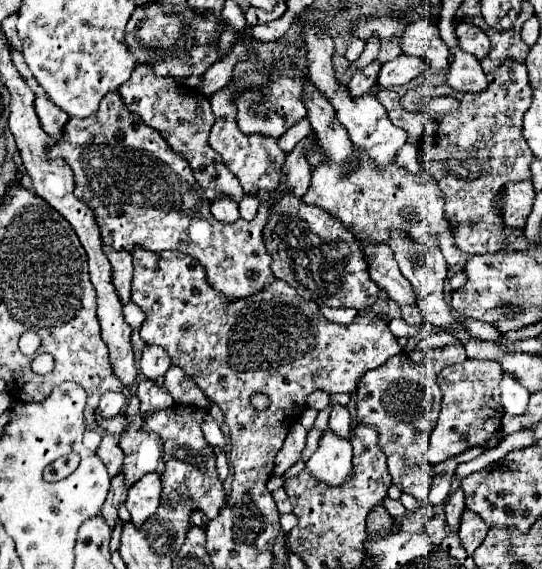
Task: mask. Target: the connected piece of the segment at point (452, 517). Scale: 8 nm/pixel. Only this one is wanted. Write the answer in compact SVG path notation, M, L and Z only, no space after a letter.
M456 490L450 498L448 498L448 502L446 502L446 508L444 508L444 512L446 512L446 522L454 528L454 532L458 532L458 528L460 528L460 518L462 518L462 510L464 510L464 500L462 500L464 496L462 496L462 492L460 490Z

